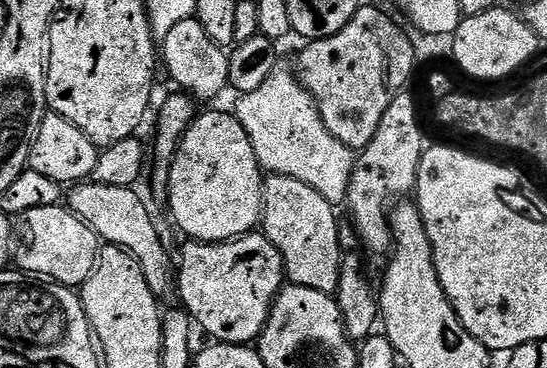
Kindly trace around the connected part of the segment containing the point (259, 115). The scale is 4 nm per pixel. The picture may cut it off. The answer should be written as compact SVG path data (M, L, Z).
M276 67L269 79L265 79L265 83L261 83L261 87L257 87L255 91L249 91L242 94L238 98L239 102L233 106L233 112L236 119L241 123L241 127L245 127L245 131L249 135L249 143L253 143L253 151L257 155L259 165L268 174L276 173L277 175L285 175L289 179L301 179L301 183L309 183L309 187L313 187L313 191L317 191L317 195L321 195L328 201L330 205L338 206L340 203L346 202L347 192L349 191L349 179L355 170L355 159L357 156L356 150L351 149L345 143L341 143L341 139L337 139L329 131L329 127L325 127L325 123L319 114L319 108L315 106L315 101L309 95L309 91L301 84L298 77L290 68L283 69L283 67Z

